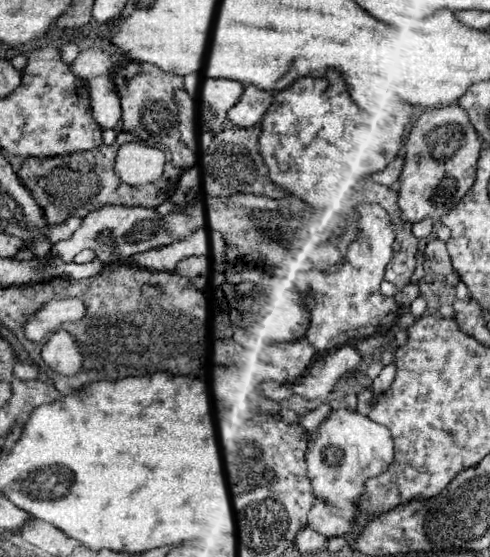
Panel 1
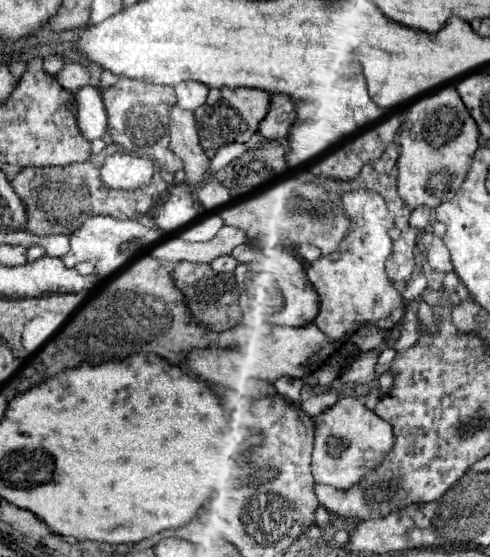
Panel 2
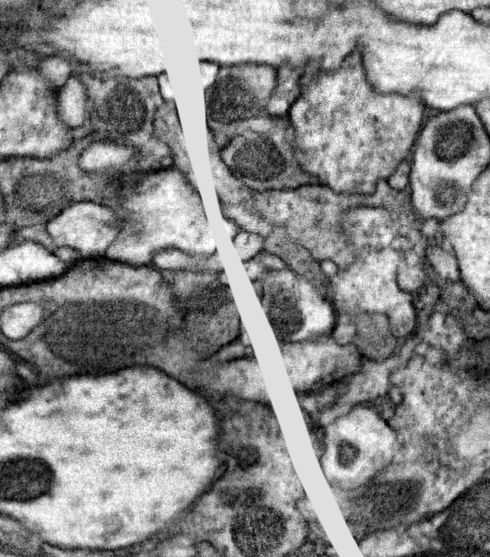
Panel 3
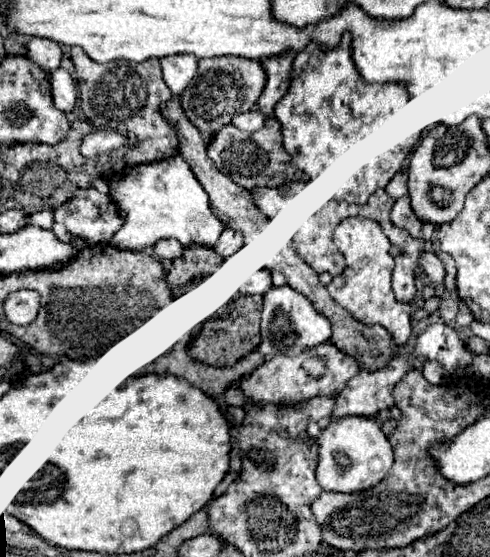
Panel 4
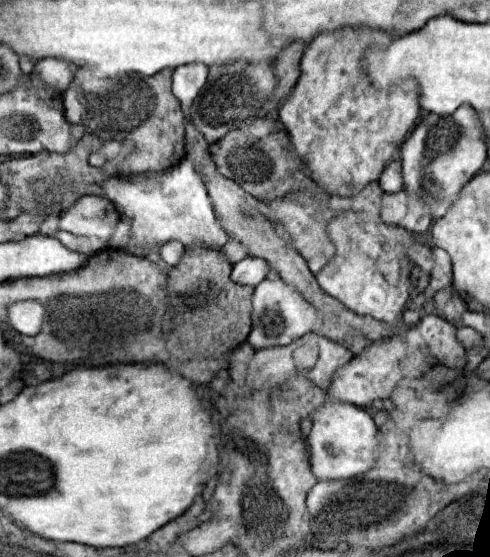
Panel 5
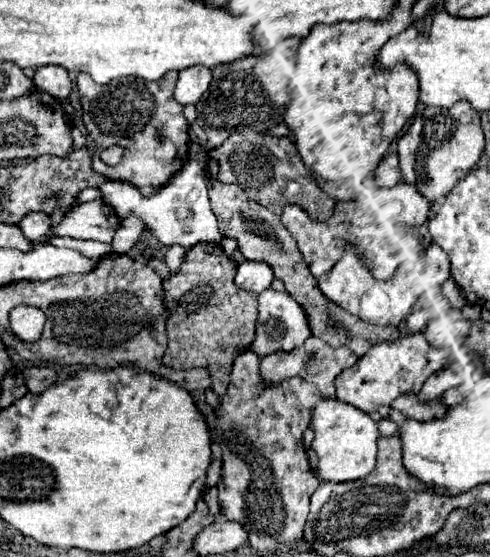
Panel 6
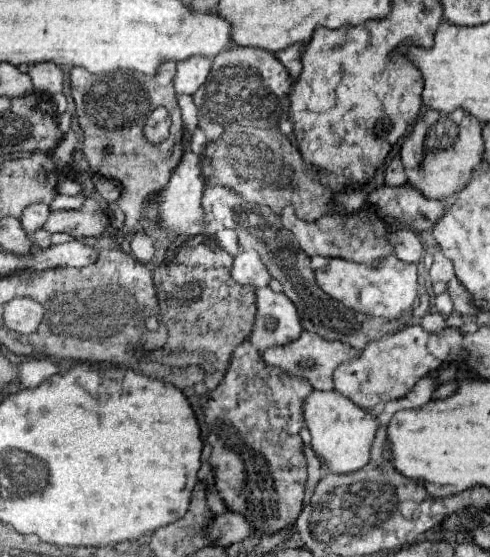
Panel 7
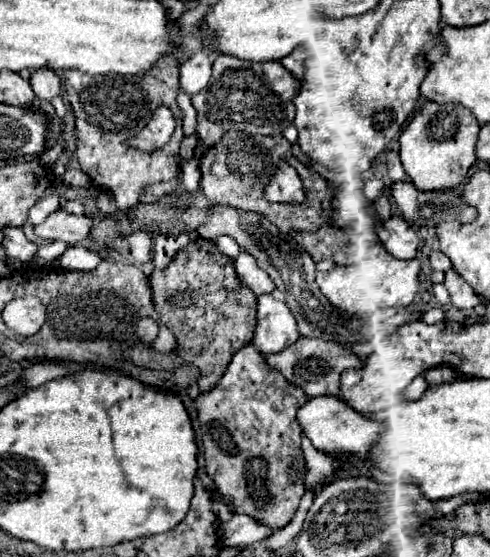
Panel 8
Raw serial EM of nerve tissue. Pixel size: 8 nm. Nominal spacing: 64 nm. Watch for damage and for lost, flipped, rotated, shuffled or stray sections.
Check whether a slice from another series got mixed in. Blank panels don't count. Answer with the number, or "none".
none

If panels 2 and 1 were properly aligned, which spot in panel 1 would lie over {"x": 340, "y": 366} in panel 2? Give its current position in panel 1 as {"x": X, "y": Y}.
{"x": 330, "y": 374}

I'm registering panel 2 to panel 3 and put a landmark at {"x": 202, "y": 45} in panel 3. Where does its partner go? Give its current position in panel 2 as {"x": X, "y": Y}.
{"x": 191, "y": 65}

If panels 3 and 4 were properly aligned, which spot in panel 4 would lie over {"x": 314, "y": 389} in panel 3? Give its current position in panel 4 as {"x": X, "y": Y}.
{"x": 312, "y": 402}

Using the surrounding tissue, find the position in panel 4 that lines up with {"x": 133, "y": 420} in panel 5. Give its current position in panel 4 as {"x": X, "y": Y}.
{"x": 141, "y": 429}

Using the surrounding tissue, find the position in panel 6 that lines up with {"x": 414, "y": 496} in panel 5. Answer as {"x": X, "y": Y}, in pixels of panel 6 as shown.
{"x": 417, "y": 501}

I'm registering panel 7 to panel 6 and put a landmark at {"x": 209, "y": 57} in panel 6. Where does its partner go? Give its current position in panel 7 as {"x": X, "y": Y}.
{"x": 206, "y": 52}

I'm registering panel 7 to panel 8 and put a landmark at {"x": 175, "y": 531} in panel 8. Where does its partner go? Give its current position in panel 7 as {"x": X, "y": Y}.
{"x": 174, "y": 526}

